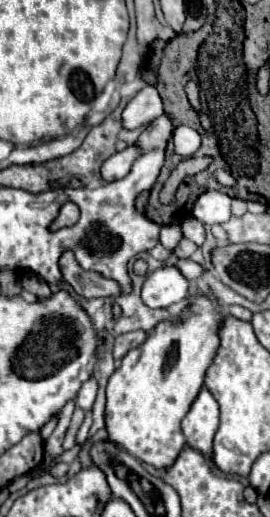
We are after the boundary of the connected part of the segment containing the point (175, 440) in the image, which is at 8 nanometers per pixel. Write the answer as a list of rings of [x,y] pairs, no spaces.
[[[201,294],[177,320],[159,322],[141,346],[123,356],[121,368],[111,374],[107,384],[105,424],[111,442],[155,468],[169,468],[175,462],[185,444],[181,420],[199,394],[205,372],[215,358],[217,332],[223,320],[225,314],[211,302],[211,294]]]

